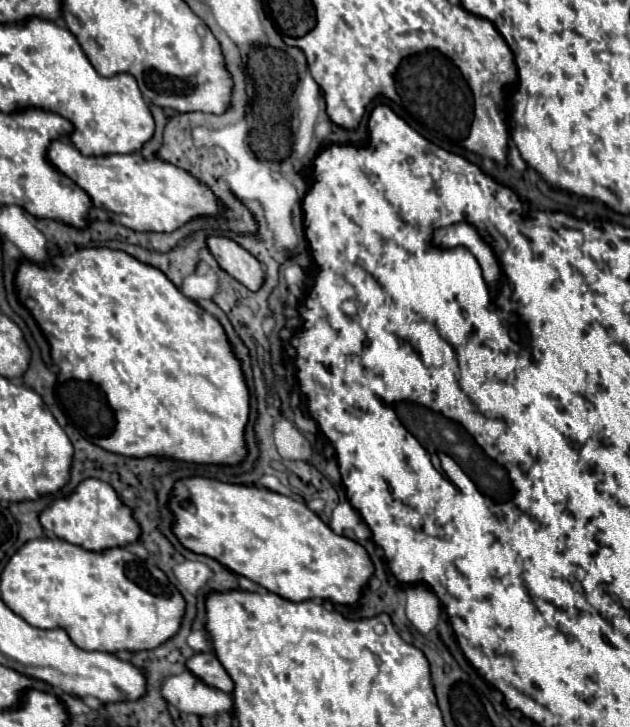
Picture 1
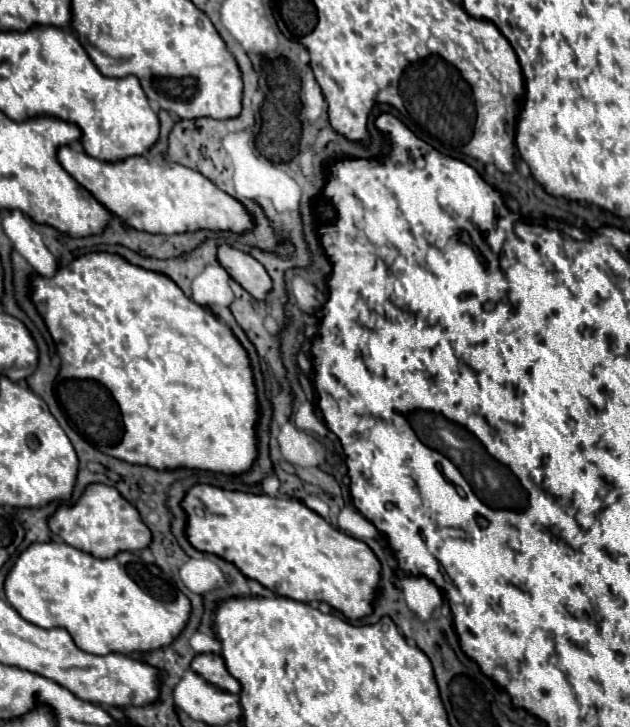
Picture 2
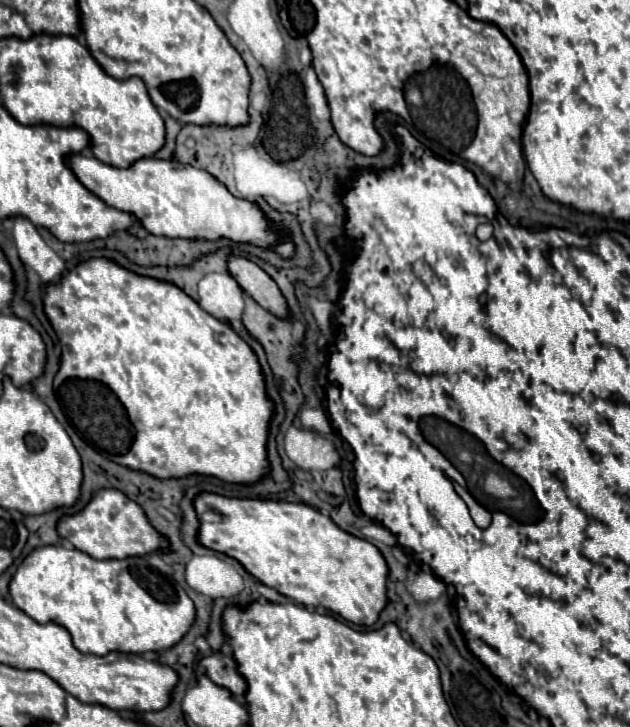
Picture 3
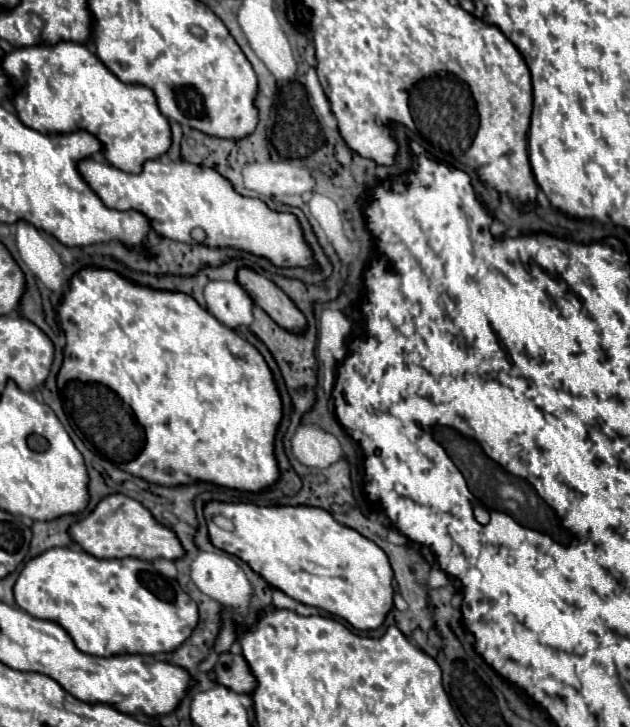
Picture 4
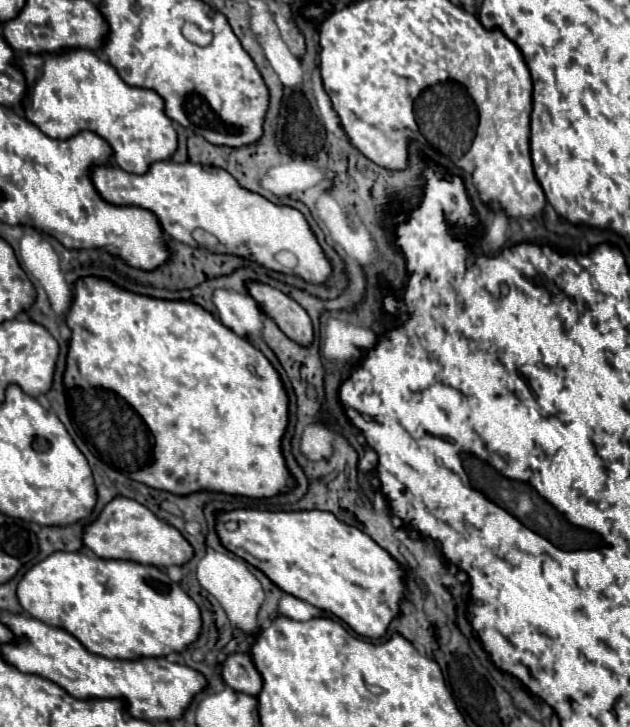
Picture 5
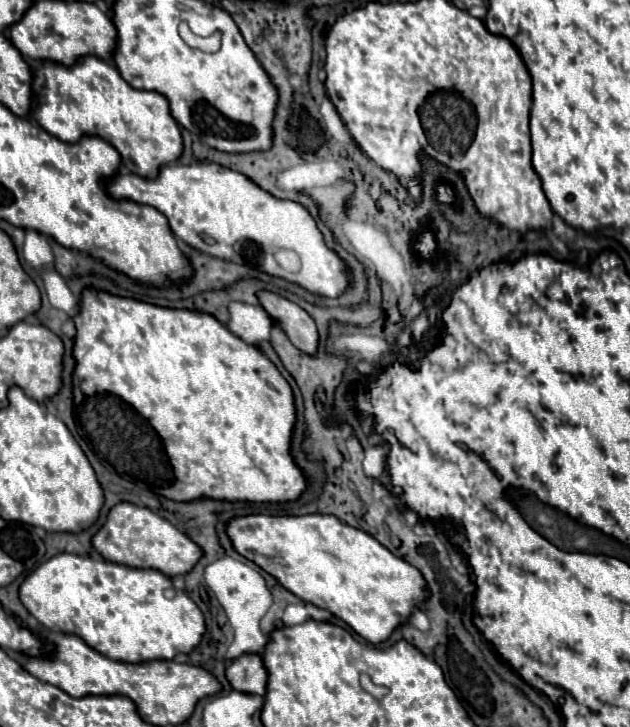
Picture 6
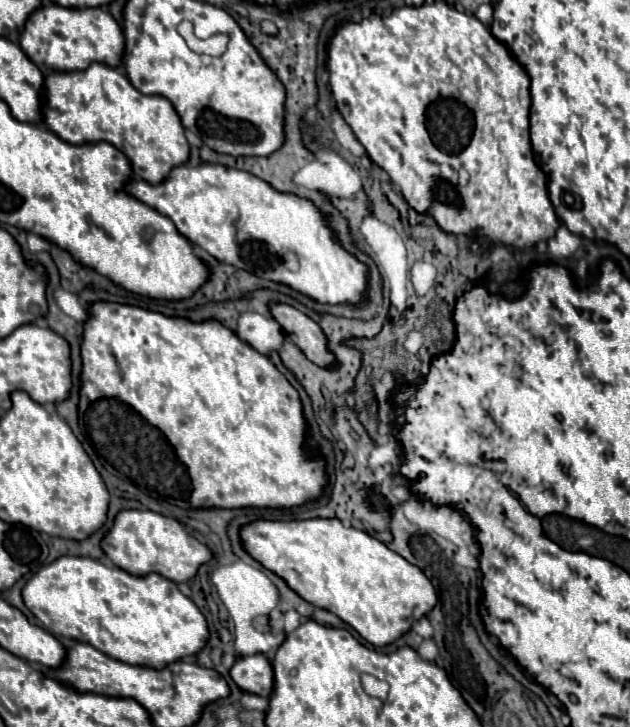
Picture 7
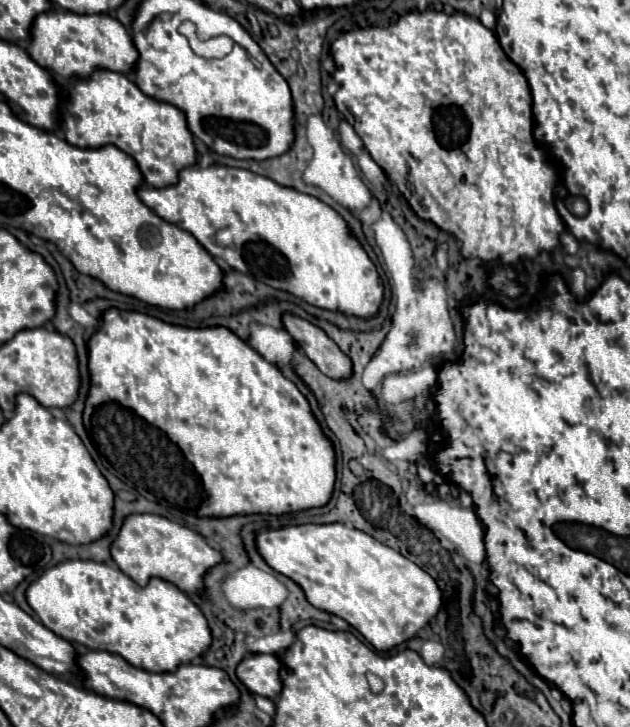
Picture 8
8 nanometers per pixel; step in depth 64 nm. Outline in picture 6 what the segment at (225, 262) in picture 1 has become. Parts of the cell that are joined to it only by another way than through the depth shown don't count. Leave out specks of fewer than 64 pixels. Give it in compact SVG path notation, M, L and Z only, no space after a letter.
M260 290L256 296L258 296L262 308L286 332L286 336L290 338L290 342L296 348L300 348L306 354L316 352L316 348L318 348L318 332L316 332L314 320L308 316L306 310L302 310L298 304L290 302L288 298L280 296L276 292Z

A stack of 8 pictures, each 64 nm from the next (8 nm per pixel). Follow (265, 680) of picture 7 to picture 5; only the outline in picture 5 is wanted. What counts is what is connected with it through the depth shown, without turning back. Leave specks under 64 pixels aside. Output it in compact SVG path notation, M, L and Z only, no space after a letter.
M234 652L226 656L226 660L222 662L222 678L236 692L256 696L262 688L262 678L248 654Z

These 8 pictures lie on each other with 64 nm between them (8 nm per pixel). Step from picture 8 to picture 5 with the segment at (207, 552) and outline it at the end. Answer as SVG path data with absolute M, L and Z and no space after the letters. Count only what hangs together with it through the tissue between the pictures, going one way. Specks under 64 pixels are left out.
M116 496L110 500L98 514L94 522L84 526L82 542L88 550L92 550L98 558L114 558L114 560L134 560L140 564L150 564L156 568L166 566L182 566L192 558L192 546L182 538L182 534L156 518L146 506L136 500Z

